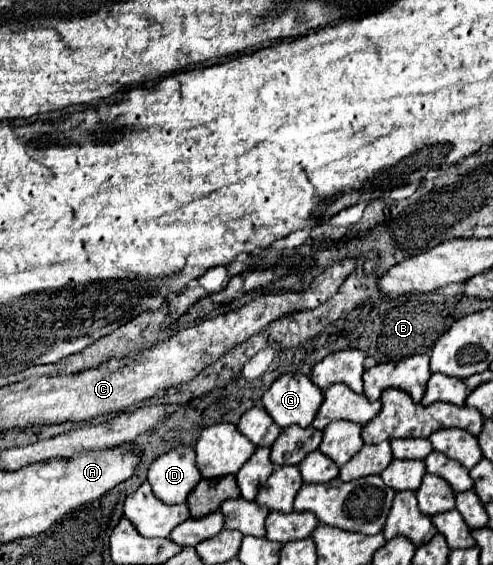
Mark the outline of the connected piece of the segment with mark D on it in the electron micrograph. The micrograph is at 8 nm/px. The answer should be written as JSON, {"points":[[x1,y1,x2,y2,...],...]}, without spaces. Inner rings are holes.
{"points":[[180,445,160,455,148,469,148,481,154,495,172,505,184,503,200,479,202,475,196,467,196,453,188,445]]}

